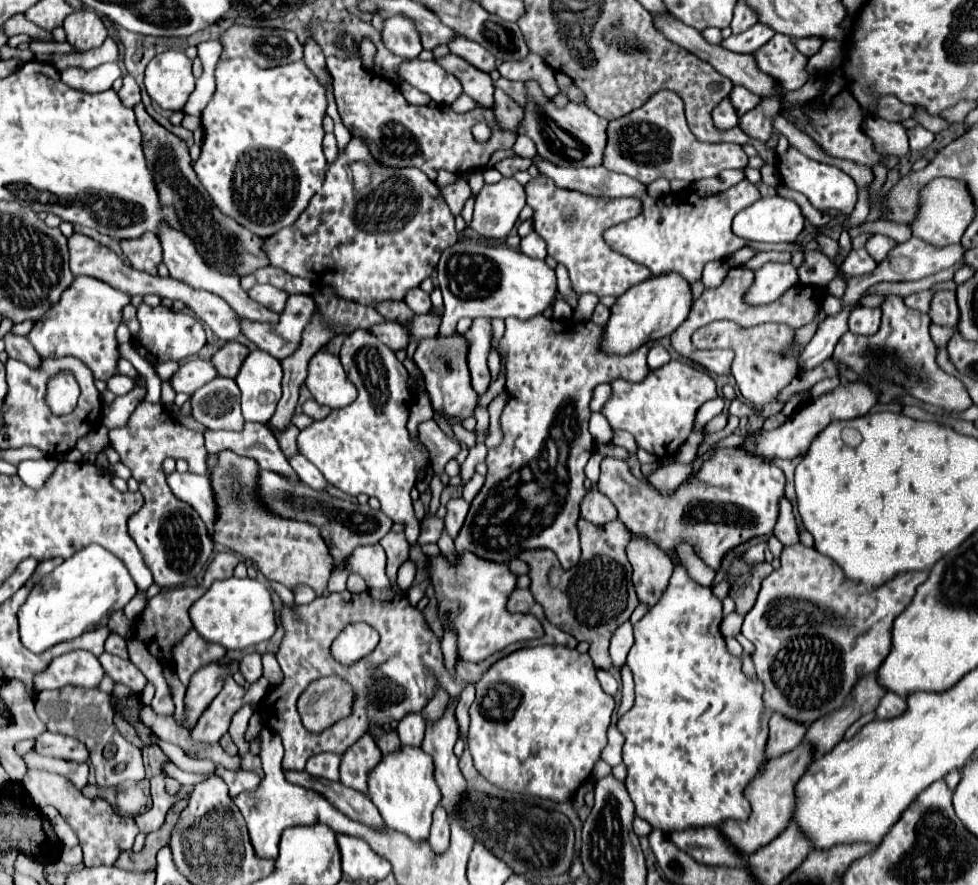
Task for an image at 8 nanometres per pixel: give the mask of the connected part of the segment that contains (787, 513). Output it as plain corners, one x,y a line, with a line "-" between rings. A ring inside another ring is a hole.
781,497
781,499
779,499
779,519
777,519
777,525
775,525
775,529
773,529
773,535
775,535
783,545
795,545
795,543
799,543
795,517
793,517
791,503
789,503
787,497

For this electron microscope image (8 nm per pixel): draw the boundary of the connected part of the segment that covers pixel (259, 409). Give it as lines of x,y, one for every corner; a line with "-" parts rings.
255,349
243,361
235,383
241,389
241,409
245,421
269,423
281,397
281,363

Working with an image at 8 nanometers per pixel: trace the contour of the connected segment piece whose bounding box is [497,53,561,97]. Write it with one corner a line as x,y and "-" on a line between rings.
529,53
527,59
504,61
497,70
502,77
512,81
527,81
527,79
539,81
549,97
561,93
555,79
555,71
535,53

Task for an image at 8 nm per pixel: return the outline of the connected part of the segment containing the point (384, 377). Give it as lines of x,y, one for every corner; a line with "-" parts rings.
357,329
347,335
339,357
347,379
357,387
359,395
349,407
335,409
323,421
303,429
297,437
297,449
343,493
377,497
383,513
395,523
403,523
404,534
411,547
415,547
420,522
415,519
409,493
415,487
419,469
429,463
429,453
425,445
407,431
409,403
413,401
413,393
407,387
409,375
405,367
399,365
395,353
367,329

